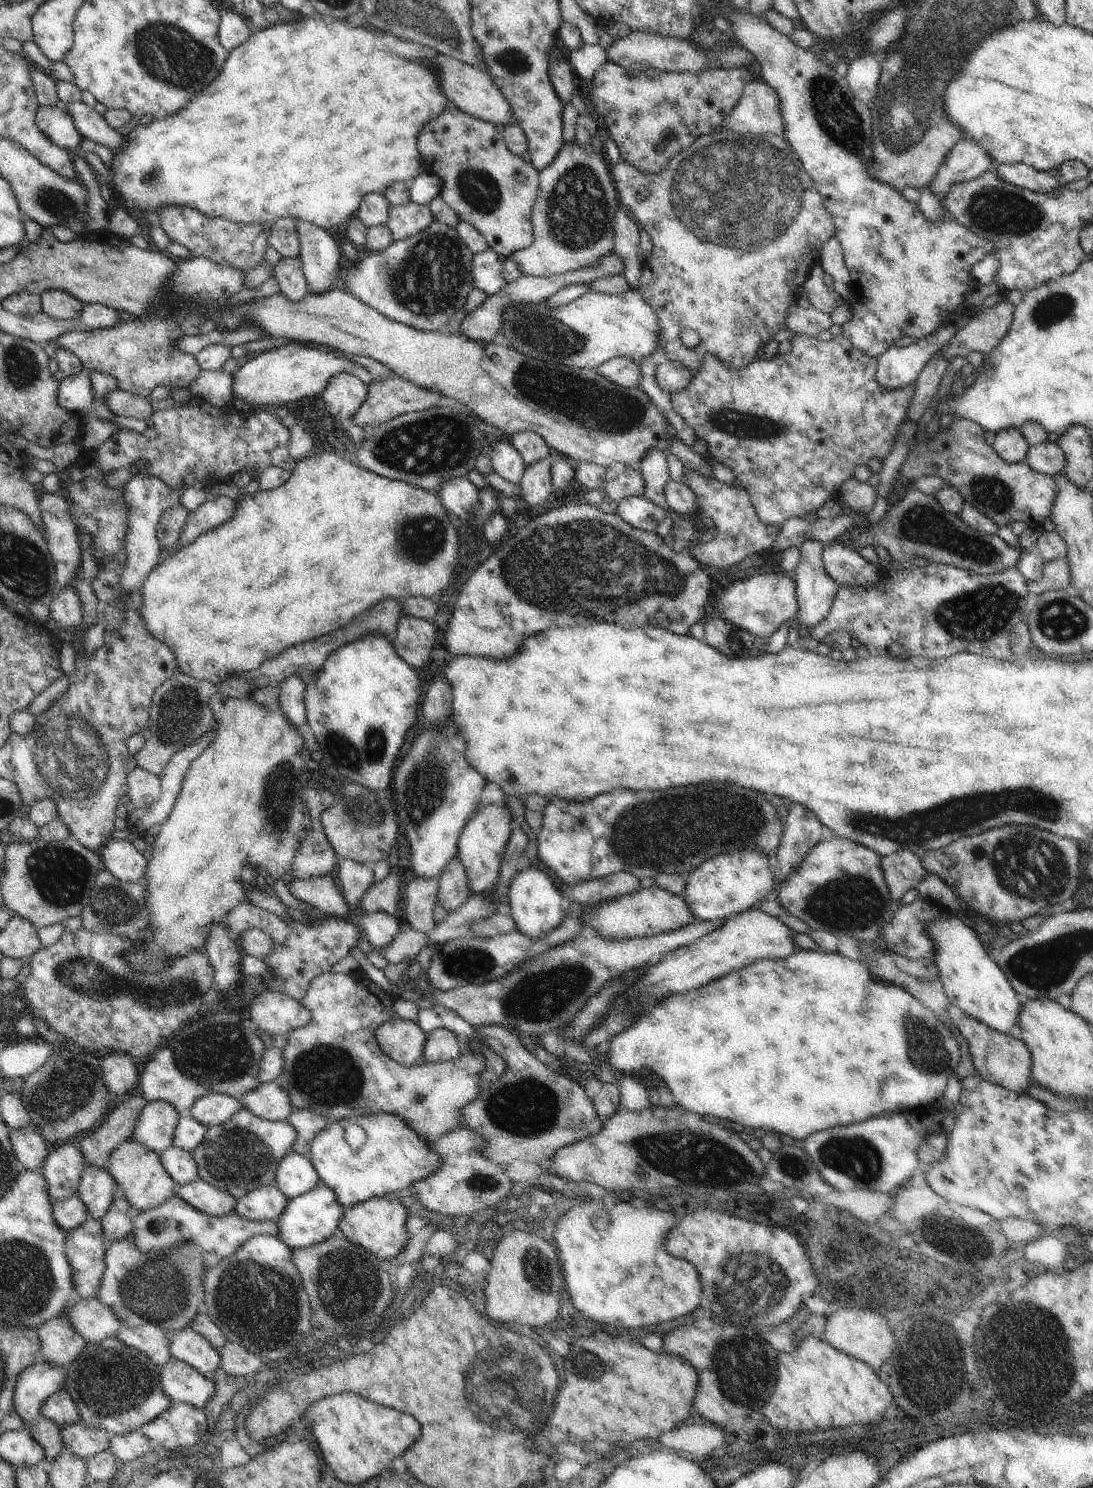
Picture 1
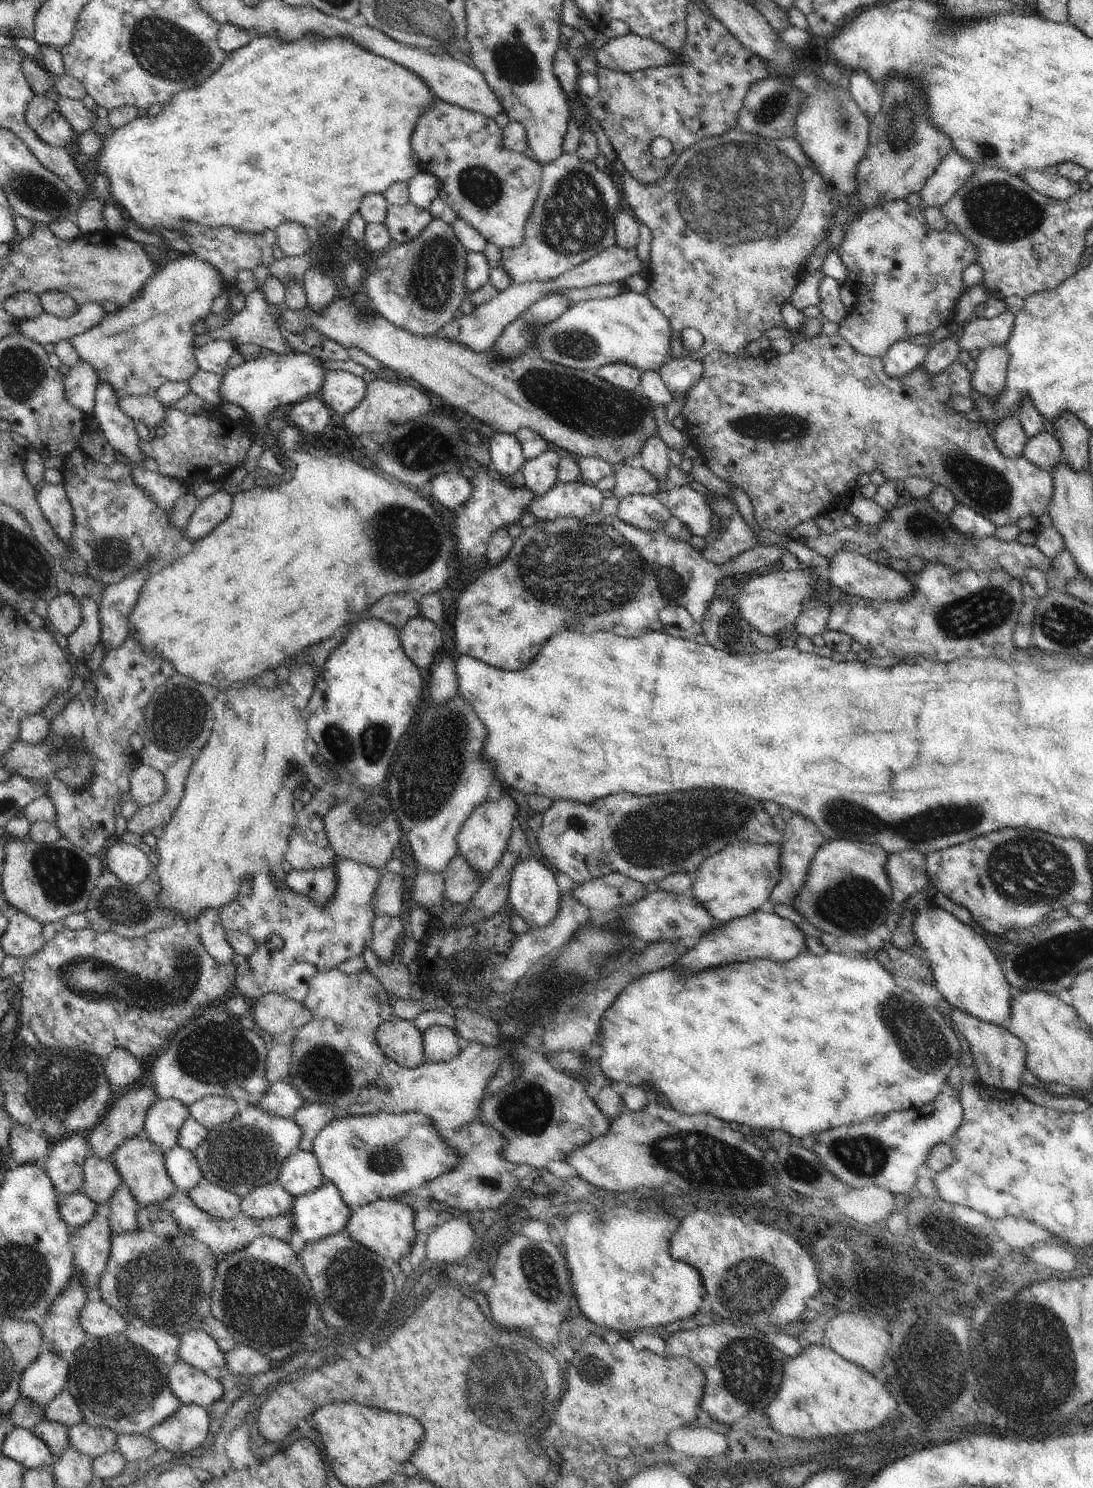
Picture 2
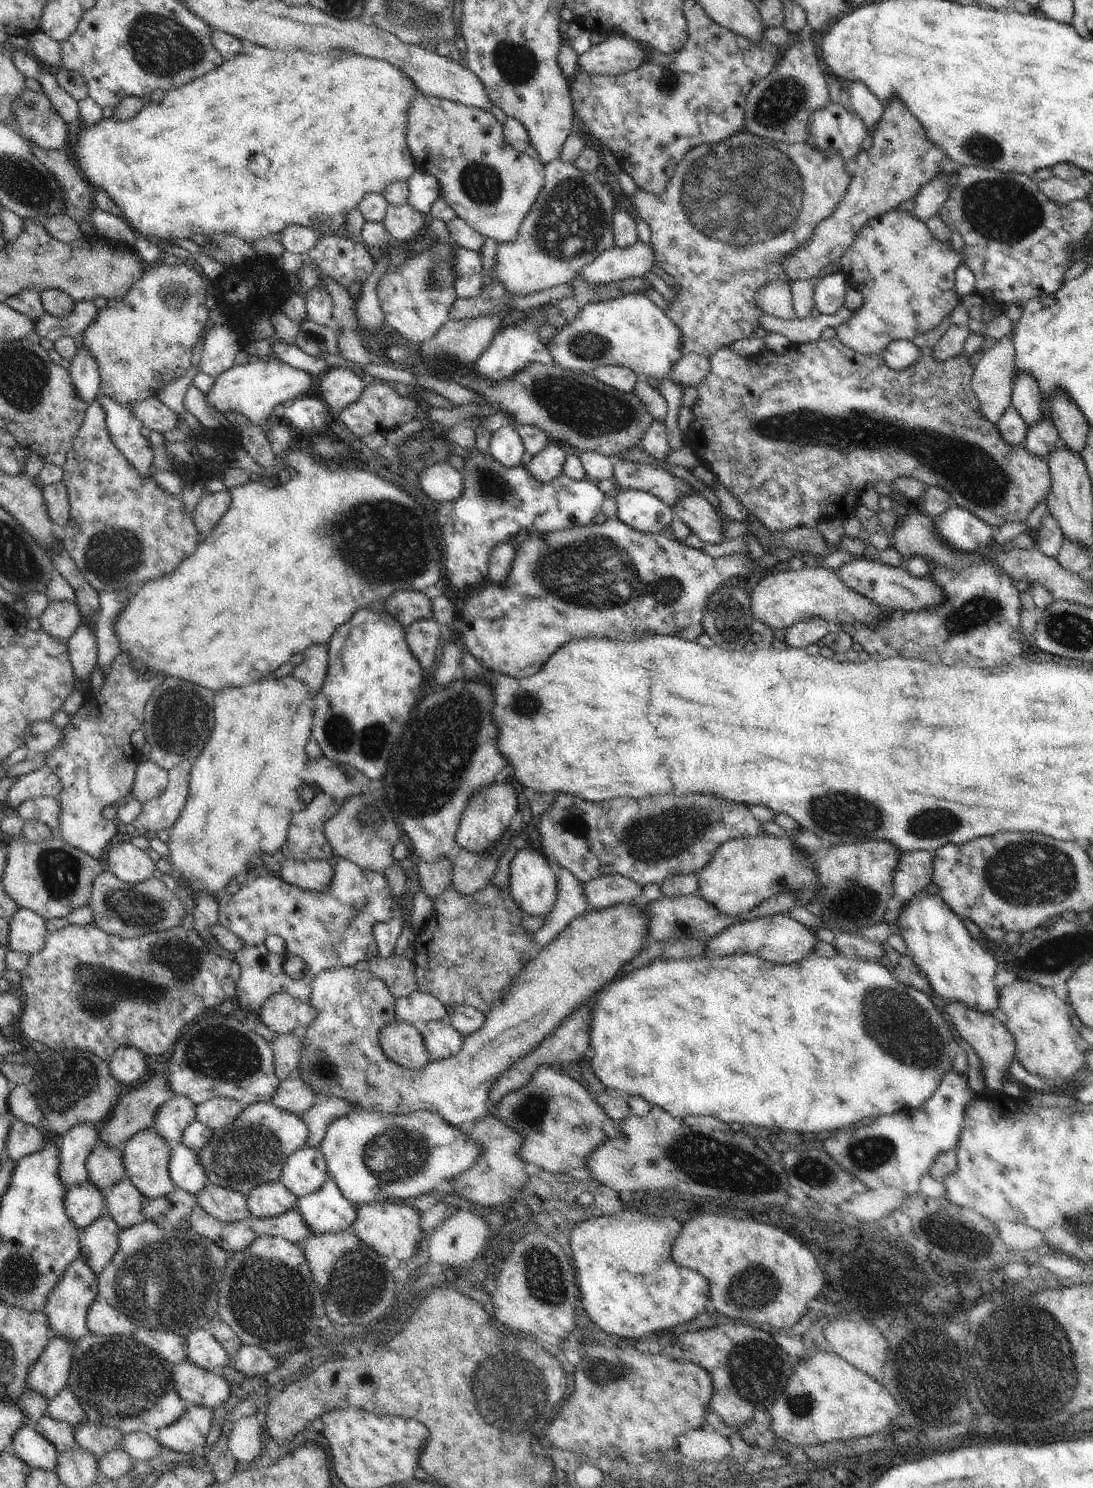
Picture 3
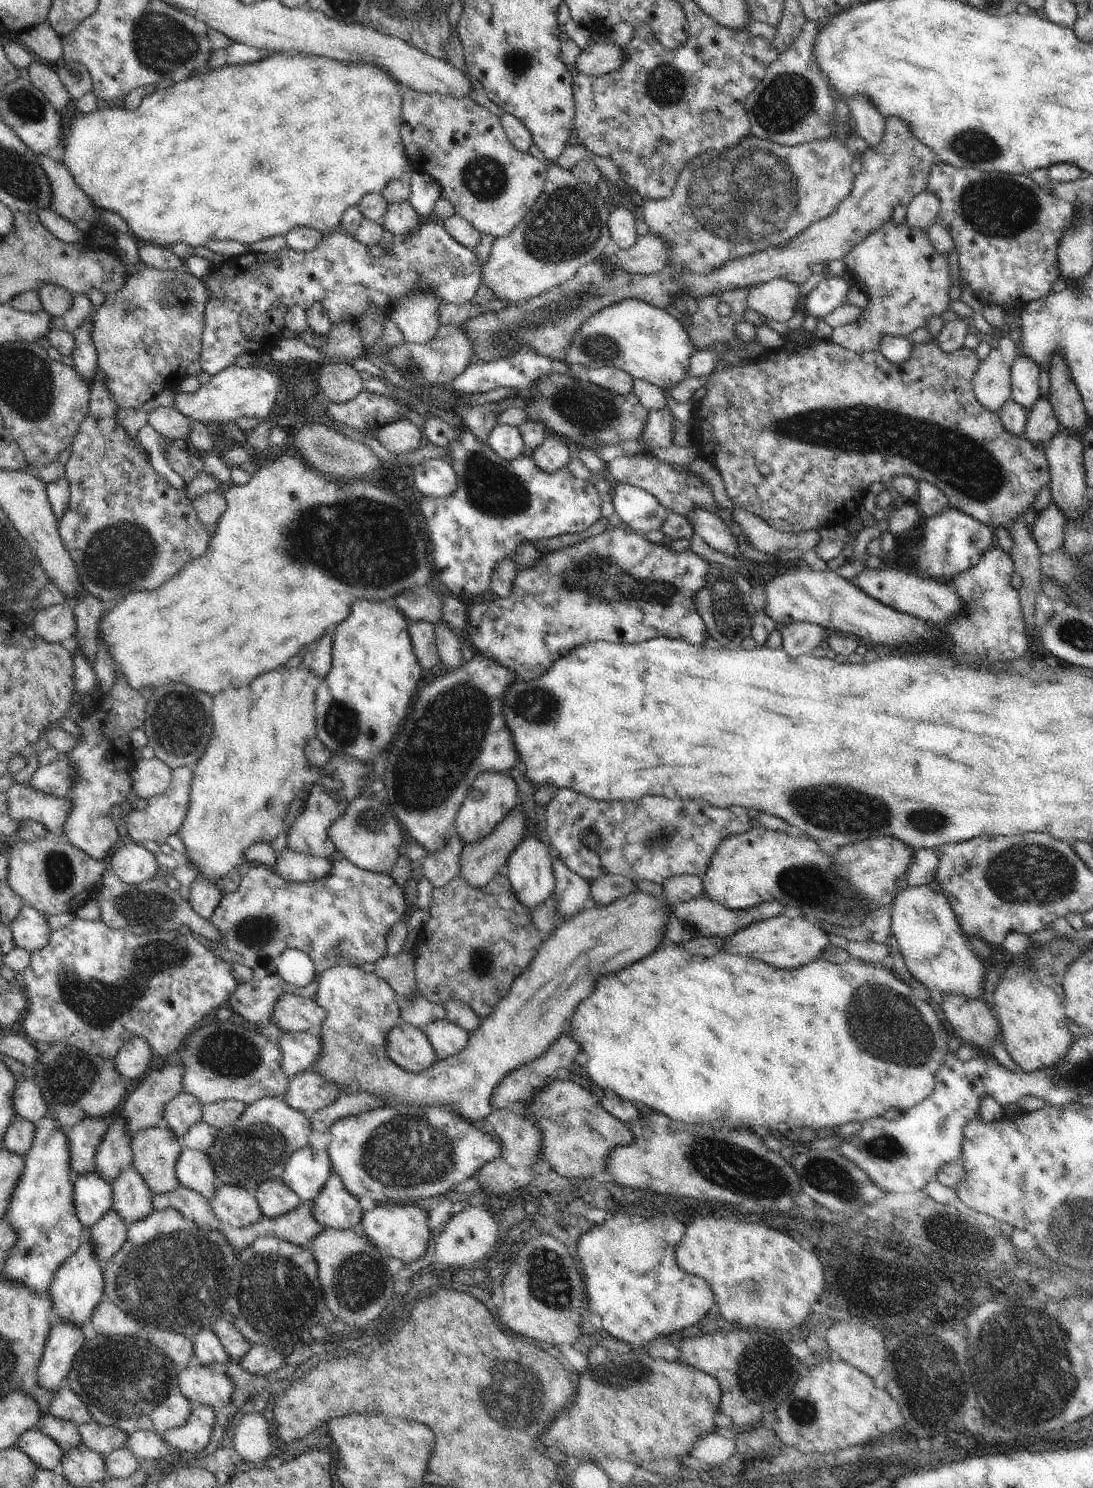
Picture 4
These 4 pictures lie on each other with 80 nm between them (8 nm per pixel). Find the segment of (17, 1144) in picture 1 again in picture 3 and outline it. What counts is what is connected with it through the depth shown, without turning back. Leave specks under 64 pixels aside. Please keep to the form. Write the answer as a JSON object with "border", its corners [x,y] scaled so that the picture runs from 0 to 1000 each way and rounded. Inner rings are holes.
{"border":[[[16,753],[7,761],[5,772],[8,779],[15,782],[31,774],[37,774],[42,772],[40,761],[31,756]]]}

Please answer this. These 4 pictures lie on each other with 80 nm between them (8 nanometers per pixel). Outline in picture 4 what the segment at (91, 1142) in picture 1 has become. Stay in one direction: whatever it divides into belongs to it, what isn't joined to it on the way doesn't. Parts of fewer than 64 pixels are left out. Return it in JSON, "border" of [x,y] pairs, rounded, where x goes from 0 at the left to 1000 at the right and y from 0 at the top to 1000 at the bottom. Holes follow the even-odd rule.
{"border":[[[150,716],[148,719],[140,719],[125,731],[118,735],[106,749],[118,753],[118,761],[147,756],[152,743],[167,733],[169,716]]]}

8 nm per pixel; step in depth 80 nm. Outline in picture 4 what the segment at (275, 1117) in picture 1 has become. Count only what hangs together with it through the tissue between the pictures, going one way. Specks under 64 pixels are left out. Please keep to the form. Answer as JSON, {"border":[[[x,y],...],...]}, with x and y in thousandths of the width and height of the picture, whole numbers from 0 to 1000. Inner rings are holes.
{"border":[[[282,719],[266,725],[259,739],[271,746],[284,749],[310,738],[310,730],[295,721]]]}

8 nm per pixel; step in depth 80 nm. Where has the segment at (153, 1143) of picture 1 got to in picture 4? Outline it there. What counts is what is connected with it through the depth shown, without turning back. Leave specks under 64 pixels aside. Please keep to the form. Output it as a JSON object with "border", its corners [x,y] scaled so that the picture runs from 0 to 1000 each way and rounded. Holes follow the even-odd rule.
{"border":[[[167,733],[151,745],[147,756],[156,758],[167,765],[169,762],[186,753],[187,742],[179,737]]]}

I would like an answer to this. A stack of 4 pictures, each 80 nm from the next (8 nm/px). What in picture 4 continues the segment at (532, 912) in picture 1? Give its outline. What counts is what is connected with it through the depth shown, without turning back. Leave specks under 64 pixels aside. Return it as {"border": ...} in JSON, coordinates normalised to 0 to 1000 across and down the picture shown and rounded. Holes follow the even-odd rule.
{"border":[[[483,560],[464,578],[463,588],[469,599],[487,612],[496,609],[508,597],[501,570],[490,561]]]}

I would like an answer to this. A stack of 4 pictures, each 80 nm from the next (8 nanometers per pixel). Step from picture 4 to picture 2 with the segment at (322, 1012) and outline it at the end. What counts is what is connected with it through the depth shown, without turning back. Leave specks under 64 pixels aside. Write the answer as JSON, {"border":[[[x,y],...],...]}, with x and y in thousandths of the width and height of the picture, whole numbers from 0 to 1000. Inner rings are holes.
{"border":[[[247,667],[230,674],[228,682],[239,692],[255,696],[284,688],[285,681],[276,674],[260,667]]]}

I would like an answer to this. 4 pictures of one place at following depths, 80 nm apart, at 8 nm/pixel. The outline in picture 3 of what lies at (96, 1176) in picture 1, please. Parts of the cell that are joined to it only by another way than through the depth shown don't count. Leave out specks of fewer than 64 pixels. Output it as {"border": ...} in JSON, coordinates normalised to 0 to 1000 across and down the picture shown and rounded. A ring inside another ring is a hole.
{"border":[[[90,767],[87,773],[79,780],[80,794],[88,797],[88,800],[98,802],[115,790],[112,782],[112,770],[101,772],[97,767]]]}

